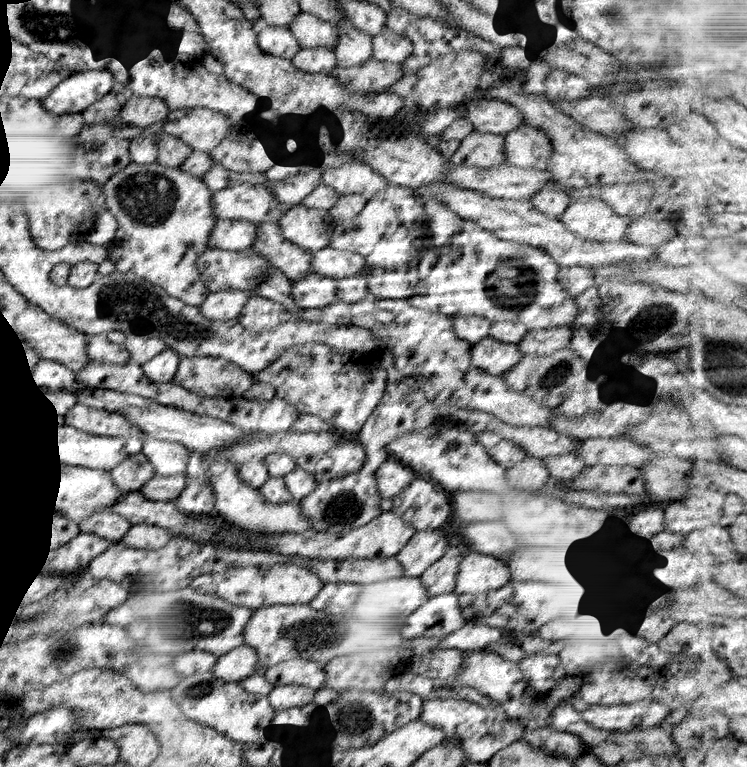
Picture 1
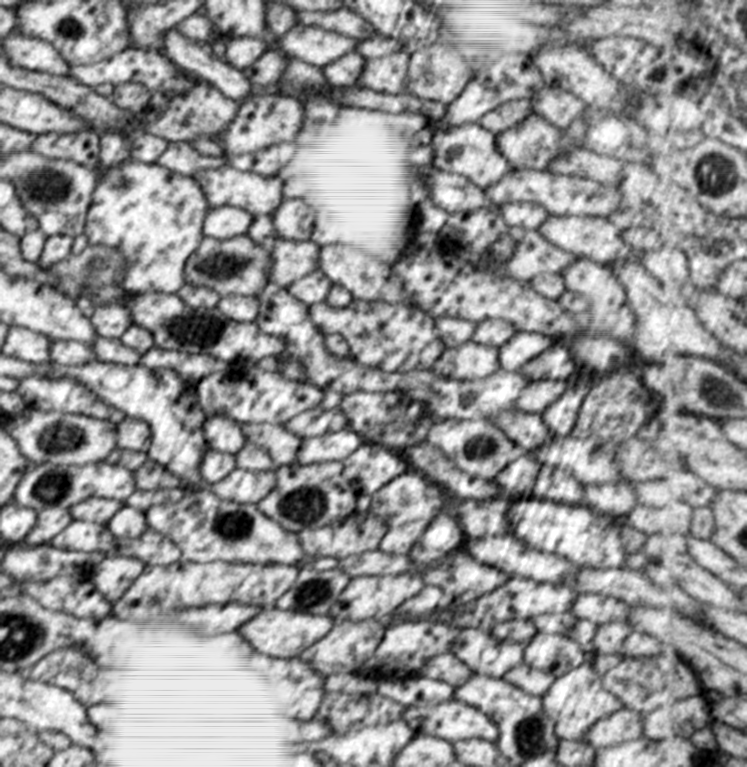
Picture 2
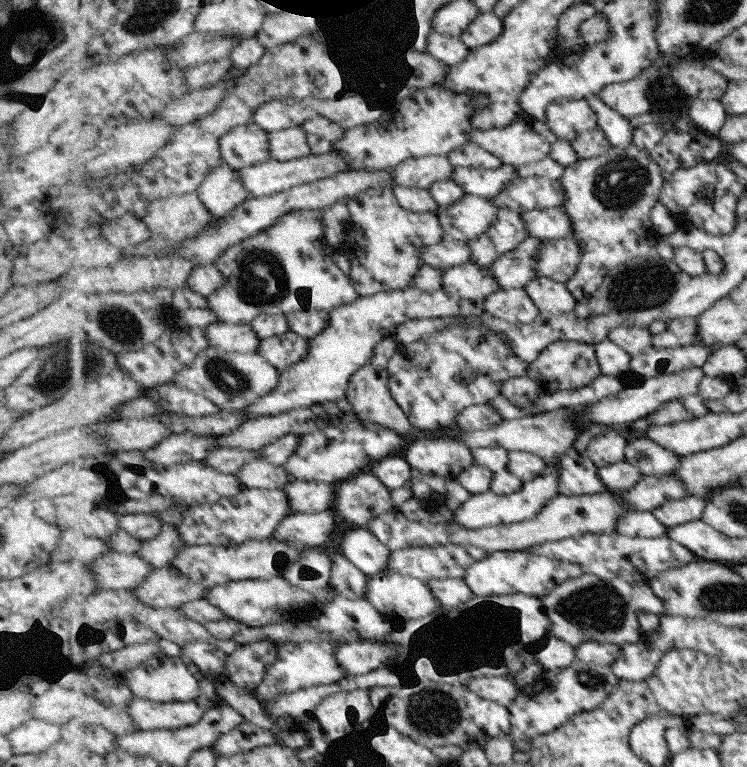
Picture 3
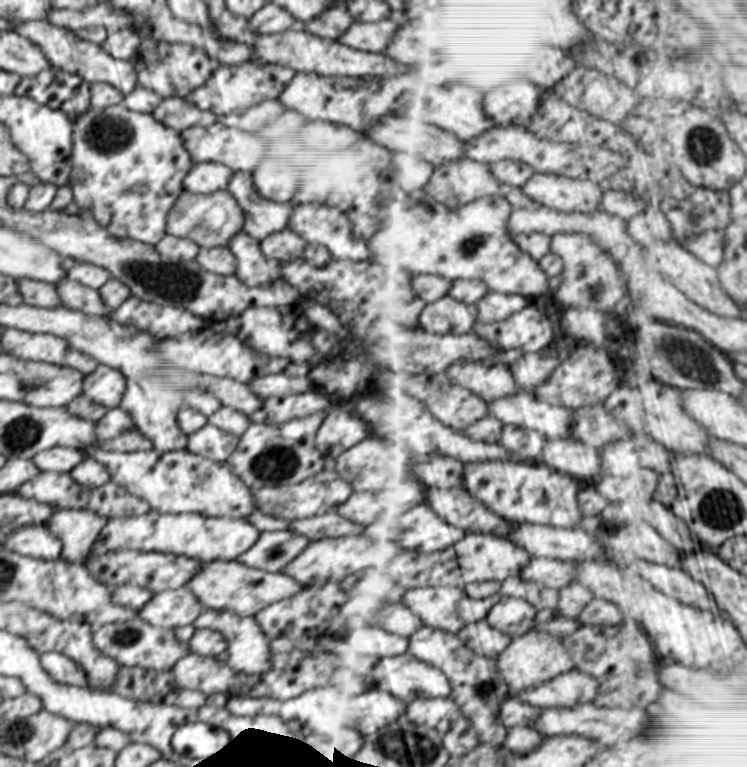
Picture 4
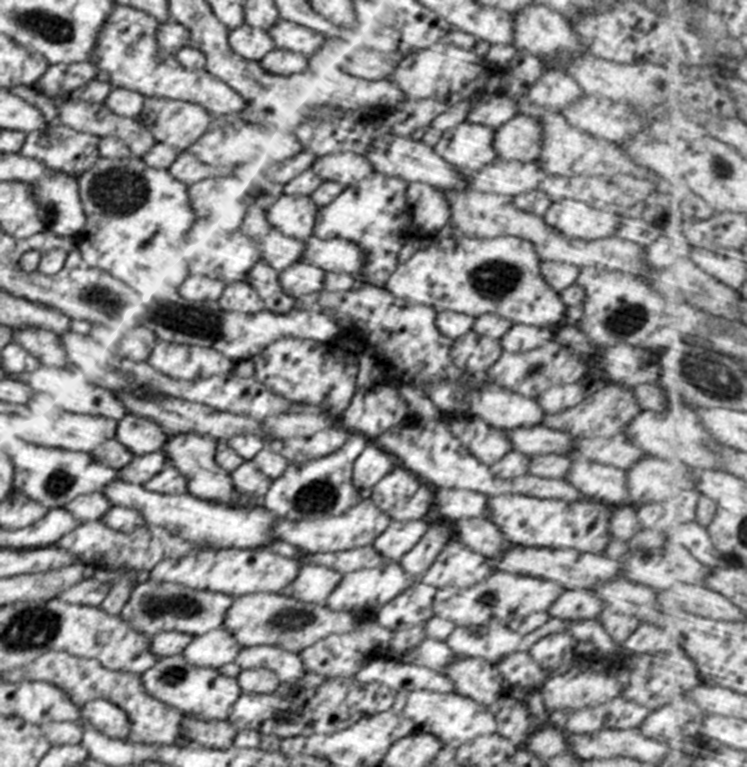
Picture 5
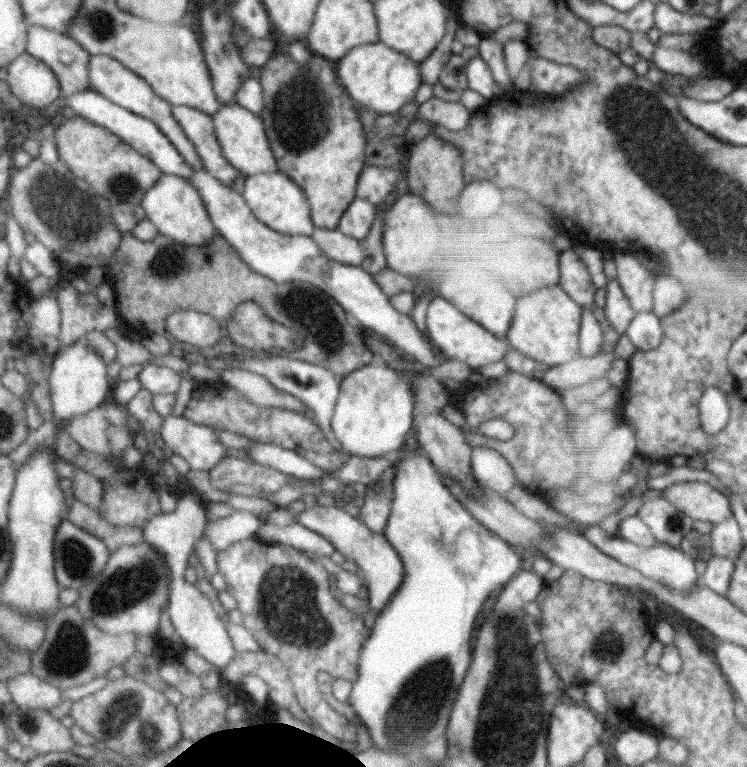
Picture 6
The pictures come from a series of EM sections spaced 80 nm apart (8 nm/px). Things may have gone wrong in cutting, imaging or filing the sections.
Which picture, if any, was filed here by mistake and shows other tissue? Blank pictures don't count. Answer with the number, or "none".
6

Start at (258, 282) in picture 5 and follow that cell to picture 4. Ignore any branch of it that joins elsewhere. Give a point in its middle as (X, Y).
(254, 270)

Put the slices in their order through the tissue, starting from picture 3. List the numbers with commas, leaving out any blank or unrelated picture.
3, 1, 5, 4, 2

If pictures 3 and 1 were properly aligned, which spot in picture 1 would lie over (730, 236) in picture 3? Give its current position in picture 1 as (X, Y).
(40, 252)

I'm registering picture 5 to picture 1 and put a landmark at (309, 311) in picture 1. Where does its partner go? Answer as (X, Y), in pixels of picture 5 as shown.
(288, 297)

